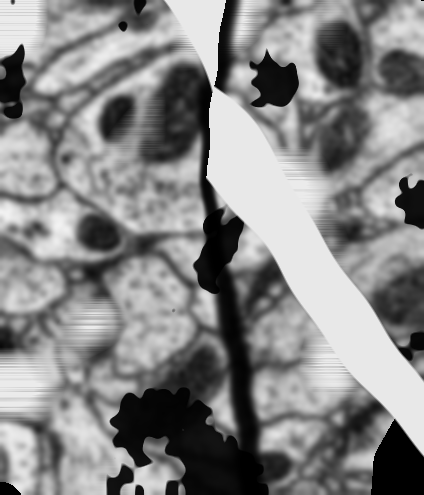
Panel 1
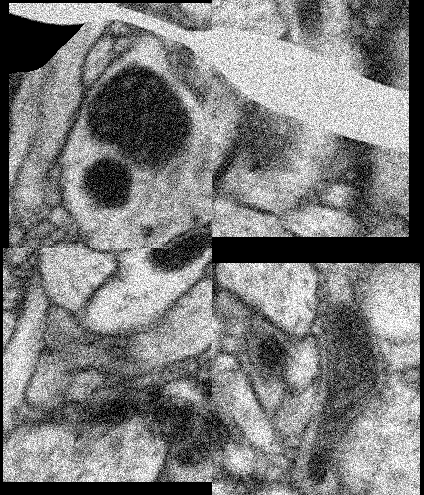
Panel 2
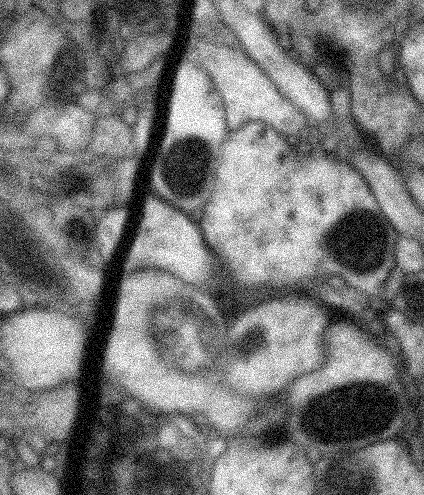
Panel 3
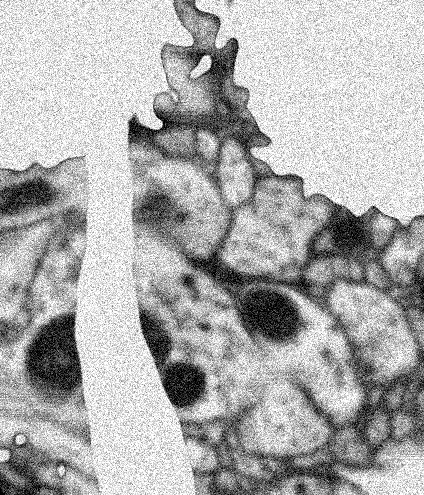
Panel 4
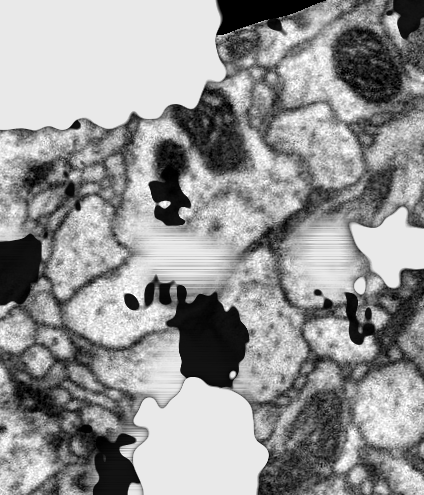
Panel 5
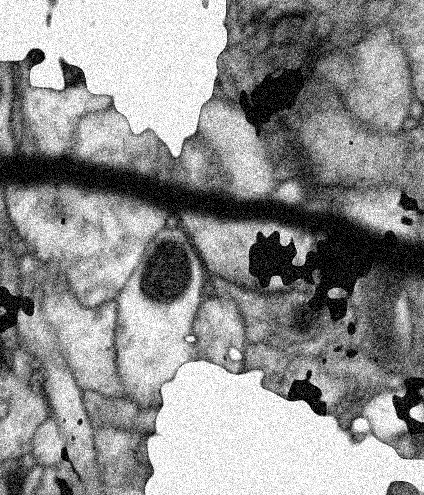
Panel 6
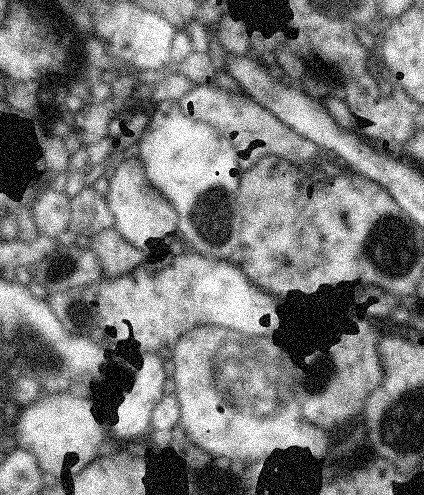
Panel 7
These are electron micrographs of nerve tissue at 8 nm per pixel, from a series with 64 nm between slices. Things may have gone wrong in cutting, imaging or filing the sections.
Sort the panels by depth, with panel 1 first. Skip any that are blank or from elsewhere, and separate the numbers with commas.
1, 4, 2, 5, 6, 3, 7

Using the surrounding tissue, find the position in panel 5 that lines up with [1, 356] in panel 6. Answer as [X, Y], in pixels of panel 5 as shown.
[31, 185]

